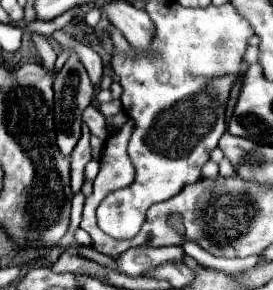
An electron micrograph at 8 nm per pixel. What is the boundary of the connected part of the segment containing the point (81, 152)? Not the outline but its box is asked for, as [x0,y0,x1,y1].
[70,126,92,192]

